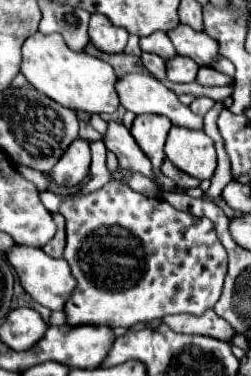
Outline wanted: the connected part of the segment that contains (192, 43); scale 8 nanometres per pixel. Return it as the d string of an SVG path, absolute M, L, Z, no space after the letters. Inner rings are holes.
M179 25L175 31L167 33L179 55L193 59L199 67L211 67L219 57L219 43L211 39L207 33L191 31L191 27Z

